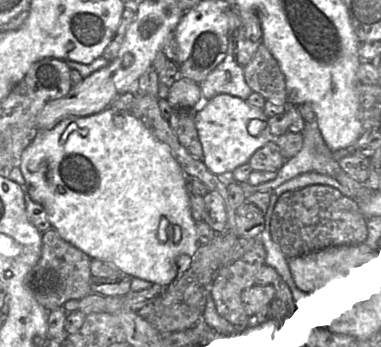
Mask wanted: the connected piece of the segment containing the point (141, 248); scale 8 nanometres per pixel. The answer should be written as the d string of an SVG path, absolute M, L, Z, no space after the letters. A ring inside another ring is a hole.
M108 107L103 111L84 117L71 117L59 122L55 127L48 130L40 130L31 143L23 150L19 168L26 181L28 194L33 202L40 204L48 214L52 229L59 235L85 252L92 259L98 259L113 264L127 275L149 281L162 287L167 287L177 278L178 260L182 255L193 257L201 246L196 221L192 216L190 200L186 188L187 177L180 164L172 155L169 146L158 140L153 133L129 111L122 111ZM115 115L122 115L125 119L122 127L113 123Z

